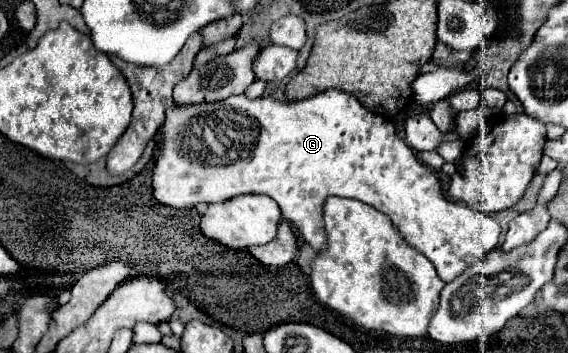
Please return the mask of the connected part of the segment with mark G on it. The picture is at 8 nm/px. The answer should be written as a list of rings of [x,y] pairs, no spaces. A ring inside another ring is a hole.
[[[325,90],[297,102],[279,102],[271,96],[249,100],[241,94],[211,104],[173,104],[165,112],[165,122],[155,142],[159,152],[153,168],[153,196],[161,204],[191,208],[199,202],[225,202],[239,194],[267,194],[279,204],[283,218],[295,224],[303,240],[309,242],[317,254],[327,248],[321,210],[329,196],[355,198],[387,214],[405,242],[433,262],[443,282],[455,280],[471,264],[483,260],[499,242],[501,226],[495,218],[461,202],[451,202],[441,190],[439,176],[419,164],[413,150],[397,138],[395,126],[369,112],[355,96],[343,90]]]

